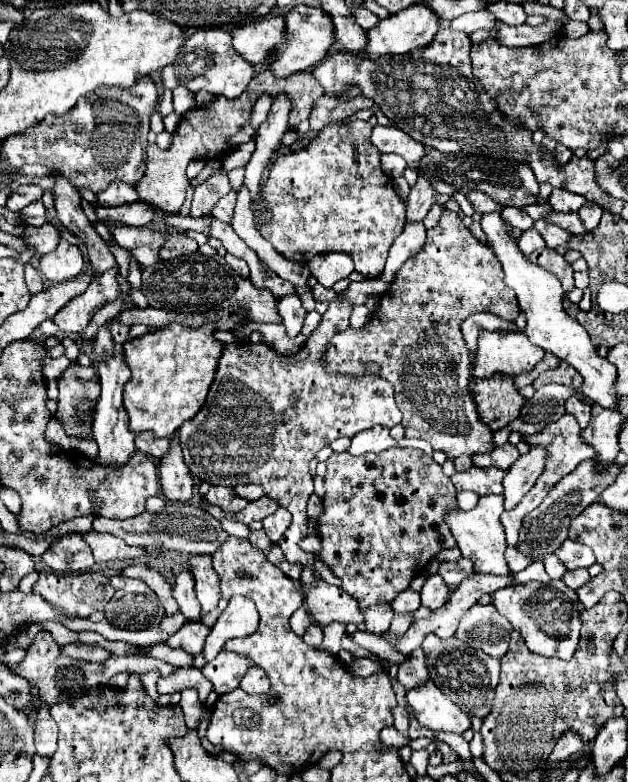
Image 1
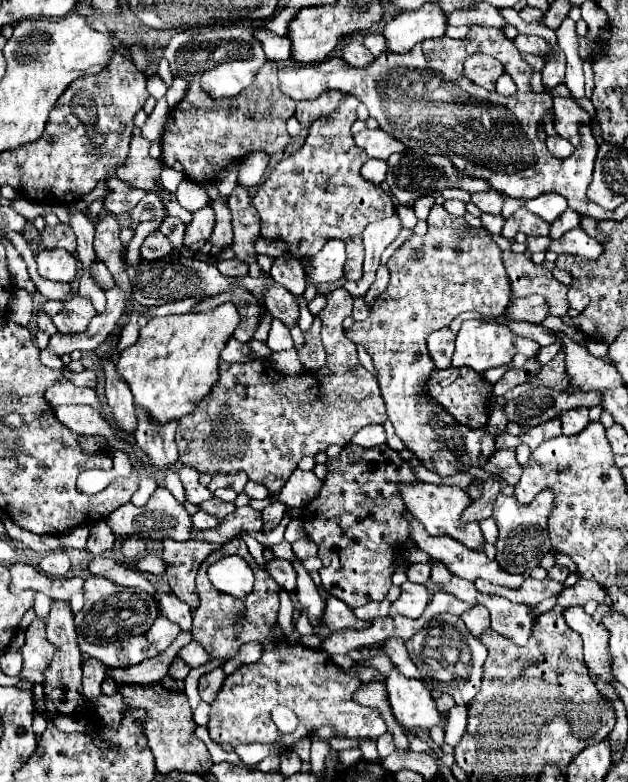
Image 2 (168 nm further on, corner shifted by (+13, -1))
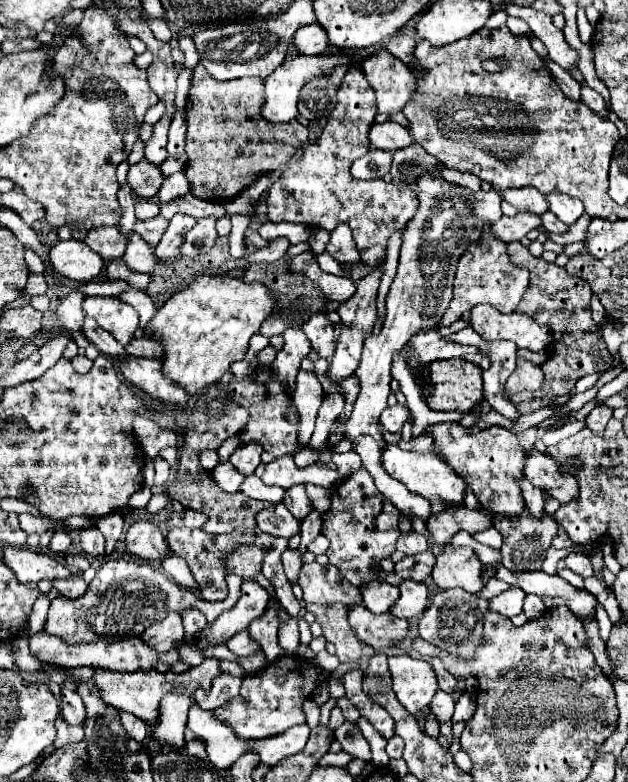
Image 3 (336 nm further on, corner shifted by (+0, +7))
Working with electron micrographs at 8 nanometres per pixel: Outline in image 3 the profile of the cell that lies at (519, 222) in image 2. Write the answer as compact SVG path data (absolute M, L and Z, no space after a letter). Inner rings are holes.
M518 212L516 216L508 218L500 218L498 222L494 222L494 234L498 234L498 238L502 238L504 242L514 242L514 240L522 240L530 230L540 228L542 226L542 218L540 214L532 214L532 212Z

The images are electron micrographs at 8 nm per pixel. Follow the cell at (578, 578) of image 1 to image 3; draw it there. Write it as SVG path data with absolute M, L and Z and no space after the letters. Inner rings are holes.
M568 554L564 560L566 560L566 566L568 566L572 572L580 574L582 578L594 576L594 572L590 570L590 558L586 558L586 554Z

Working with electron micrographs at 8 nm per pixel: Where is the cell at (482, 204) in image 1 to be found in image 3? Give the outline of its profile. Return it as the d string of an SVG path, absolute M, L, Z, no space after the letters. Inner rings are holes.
M510 188L500 192L506 202L510 202L516 210L530 210L536 214L544 214L548 210L546 200L534 188Z

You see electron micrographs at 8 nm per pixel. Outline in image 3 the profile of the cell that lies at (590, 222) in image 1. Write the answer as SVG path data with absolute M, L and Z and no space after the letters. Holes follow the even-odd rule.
M550 210L542 214L542 226L548 230L548 232L556 232L556 234L564 234L568 230L568 226L564 222L560 222Z

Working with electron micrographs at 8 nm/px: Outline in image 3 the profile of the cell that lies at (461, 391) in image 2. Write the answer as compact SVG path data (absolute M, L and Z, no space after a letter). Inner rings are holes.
M462 358L446 360L446 362L432 362L430 364L430 386L426 382L426 390L422 390L428 406L436 412L460 412L470 414L476 406L482 404L482 372L480 366L466 362Z

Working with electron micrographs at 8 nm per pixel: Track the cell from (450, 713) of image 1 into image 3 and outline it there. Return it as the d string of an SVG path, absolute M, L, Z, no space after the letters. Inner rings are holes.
M390 656L388 666L394 676L394 694L400 704L410 714L428 710L438 690L434 668L426 660L410 656Z

